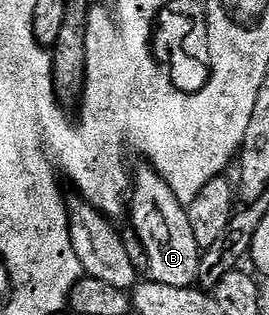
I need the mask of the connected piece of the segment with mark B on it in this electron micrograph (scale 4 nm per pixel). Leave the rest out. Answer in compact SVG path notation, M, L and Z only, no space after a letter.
M141 165L141 168L136 168L135 174L131 179L131 194L127 200L127 219L130 219L131 229L139 237L139 241L143 241L143 249L147 253L147 275L154 283L162 283L163 285L175 285L176 287L192 287L197 283L197 274L199 273L199 265L201 264L201 256L203 249L195 241L195 233L191 233L191 221L189 220L188 210L175 197L175 193L171 193L171 185L167 185L167 181L162 177L154 167Z

